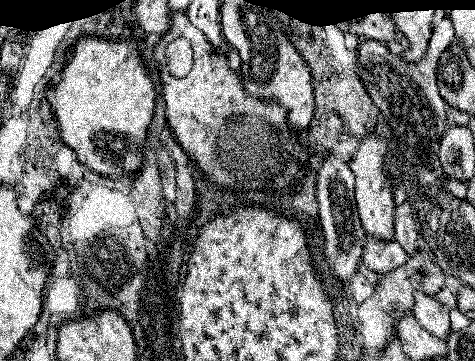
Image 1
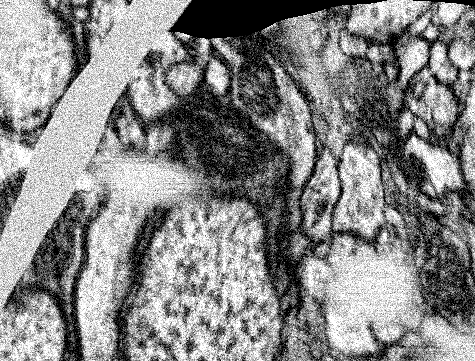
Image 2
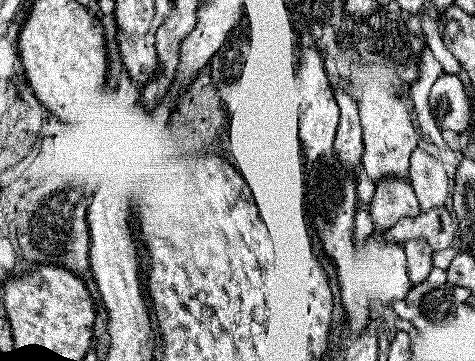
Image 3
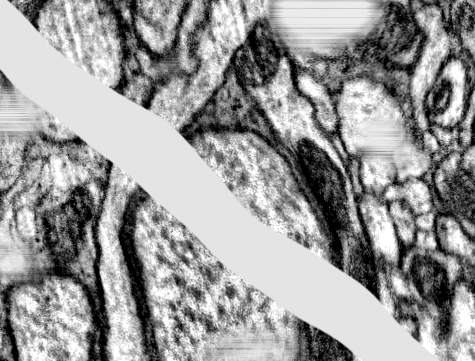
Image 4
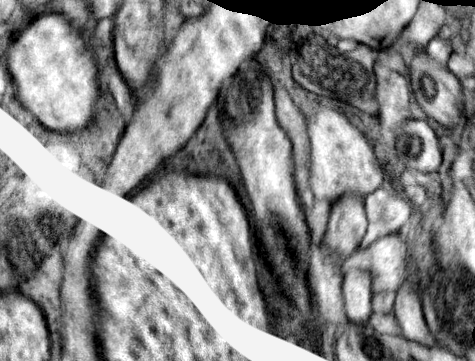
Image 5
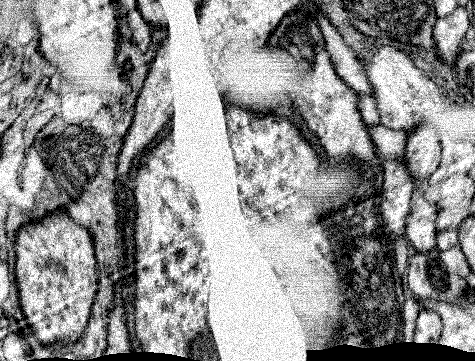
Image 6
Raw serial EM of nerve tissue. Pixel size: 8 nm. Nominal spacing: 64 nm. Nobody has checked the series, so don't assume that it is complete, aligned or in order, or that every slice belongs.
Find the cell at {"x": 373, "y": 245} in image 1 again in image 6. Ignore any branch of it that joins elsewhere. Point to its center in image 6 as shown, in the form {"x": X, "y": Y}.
{"x": 423, "y": 156}

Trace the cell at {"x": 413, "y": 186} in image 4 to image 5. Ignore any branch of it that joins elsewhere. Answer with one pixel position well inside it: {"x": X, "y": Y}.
{"x": 386, "y": 254}

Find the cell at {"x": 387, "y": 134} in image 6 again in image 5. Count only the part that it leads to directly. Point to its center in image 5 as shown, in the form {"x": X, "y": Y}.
{"x": 318, "y": 220}

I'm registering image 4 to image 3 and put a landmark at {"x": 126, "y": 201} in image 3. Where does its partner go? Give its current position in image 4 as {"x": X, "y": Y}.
{"x": 127, "y": 220}

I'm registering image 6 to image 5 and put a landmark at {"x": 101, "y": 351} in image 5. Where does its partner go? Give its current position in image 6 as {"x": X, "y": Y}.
{"x": 135, "y": 283}

